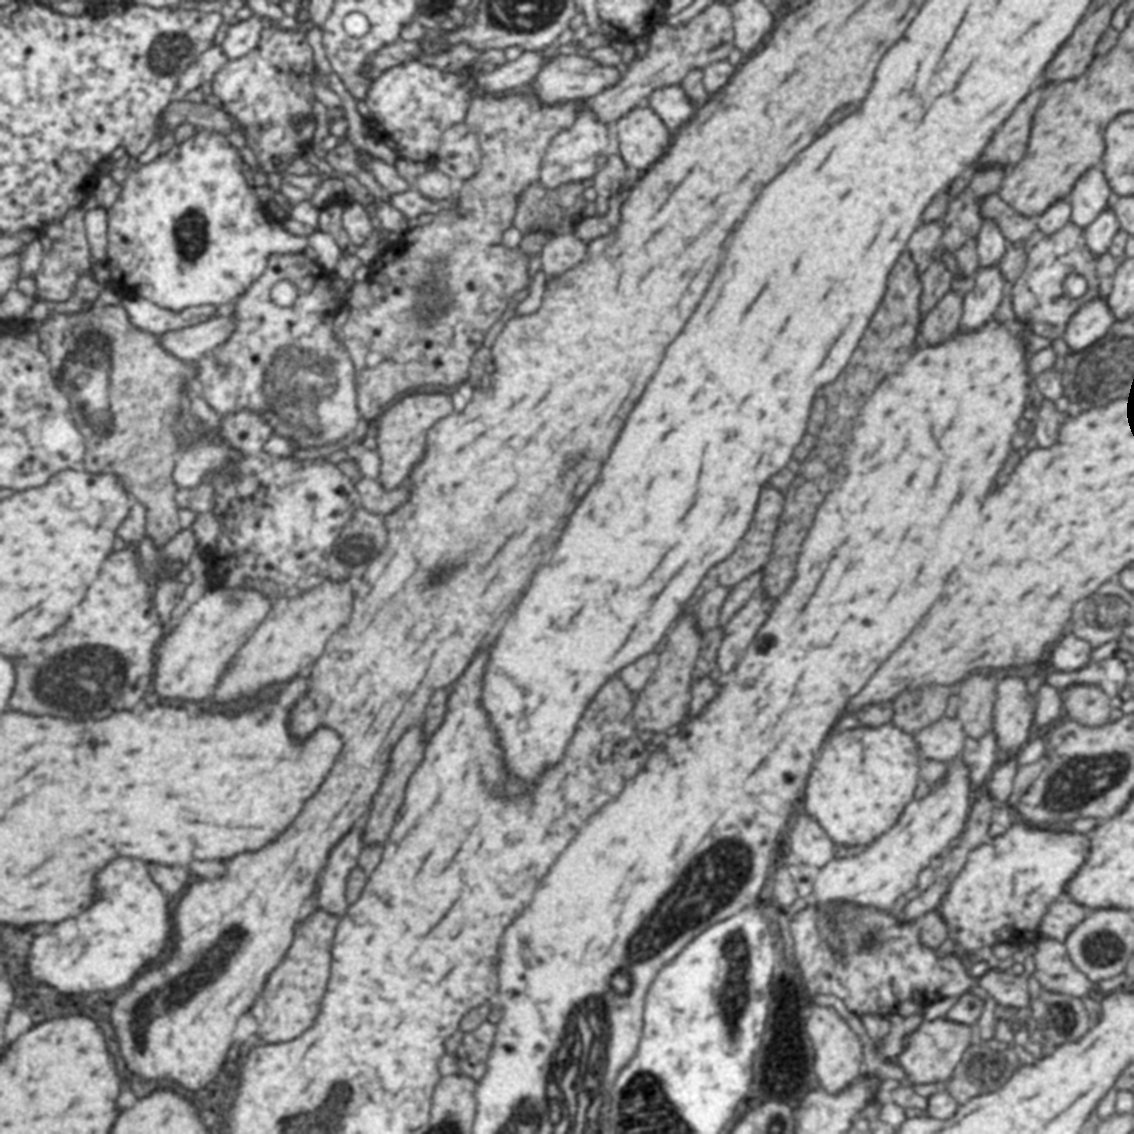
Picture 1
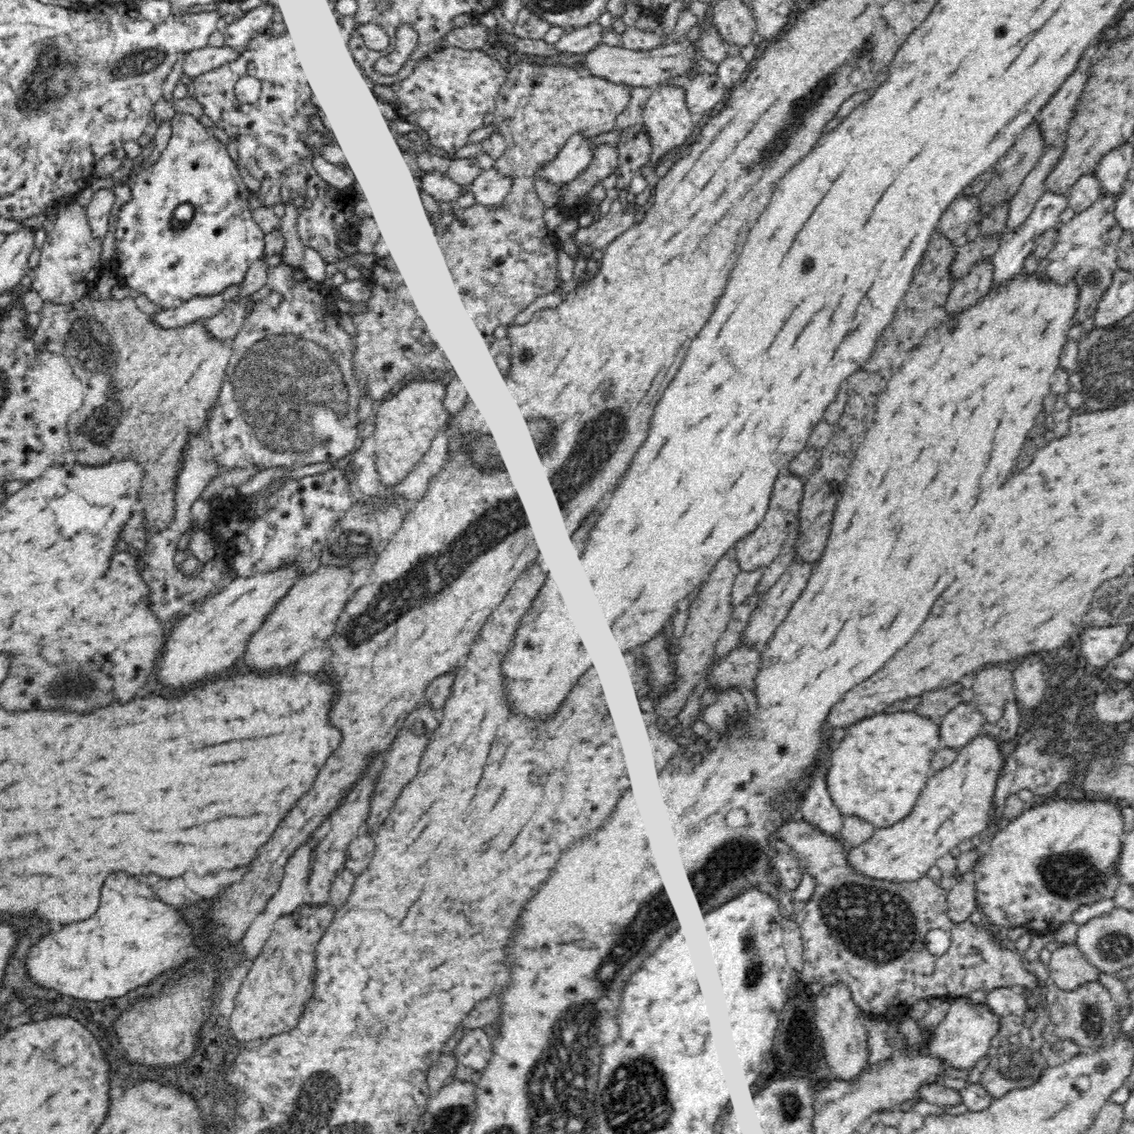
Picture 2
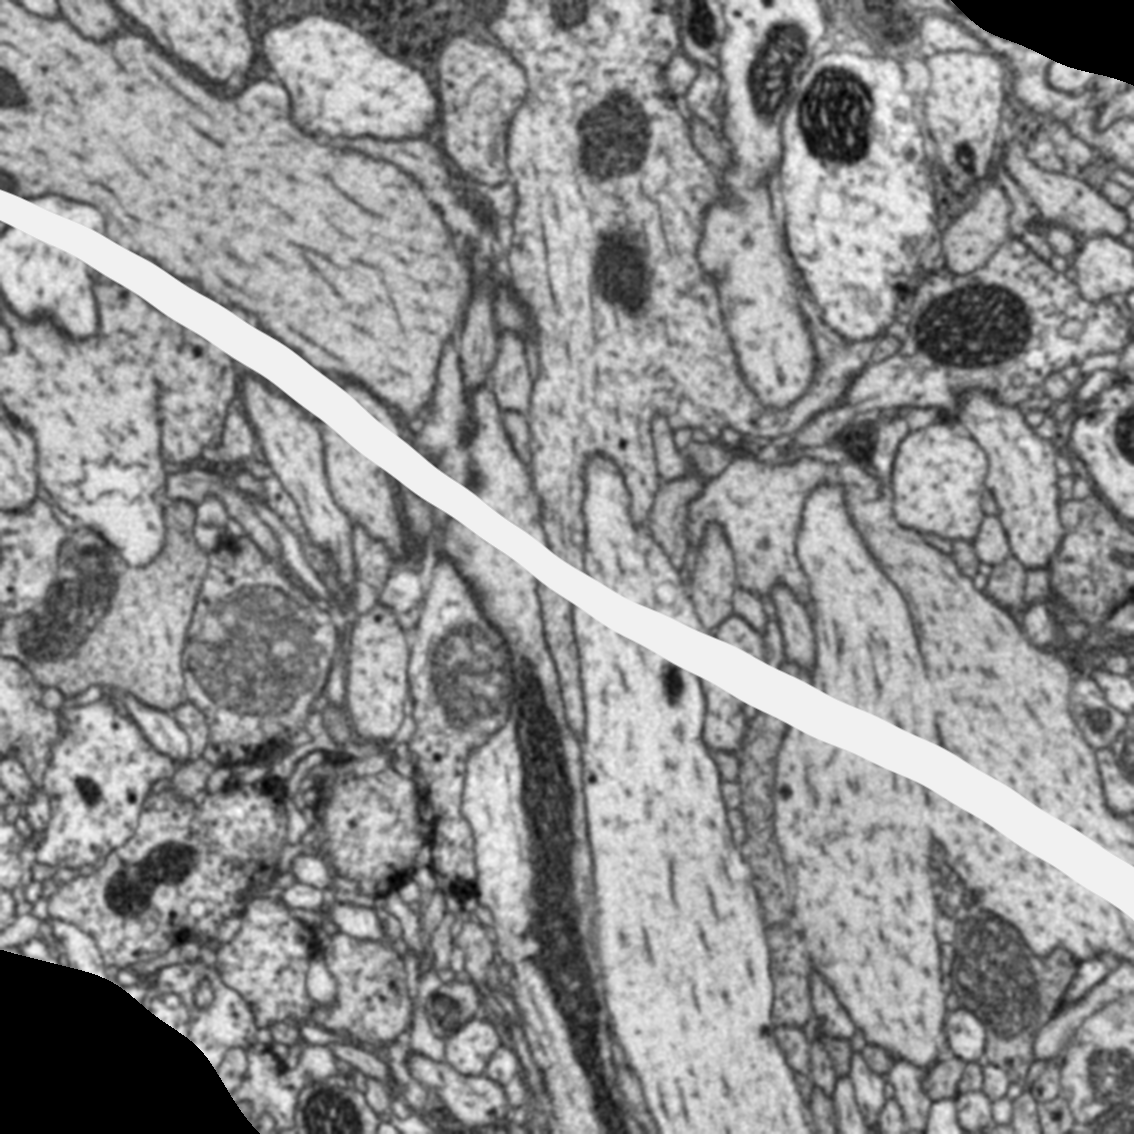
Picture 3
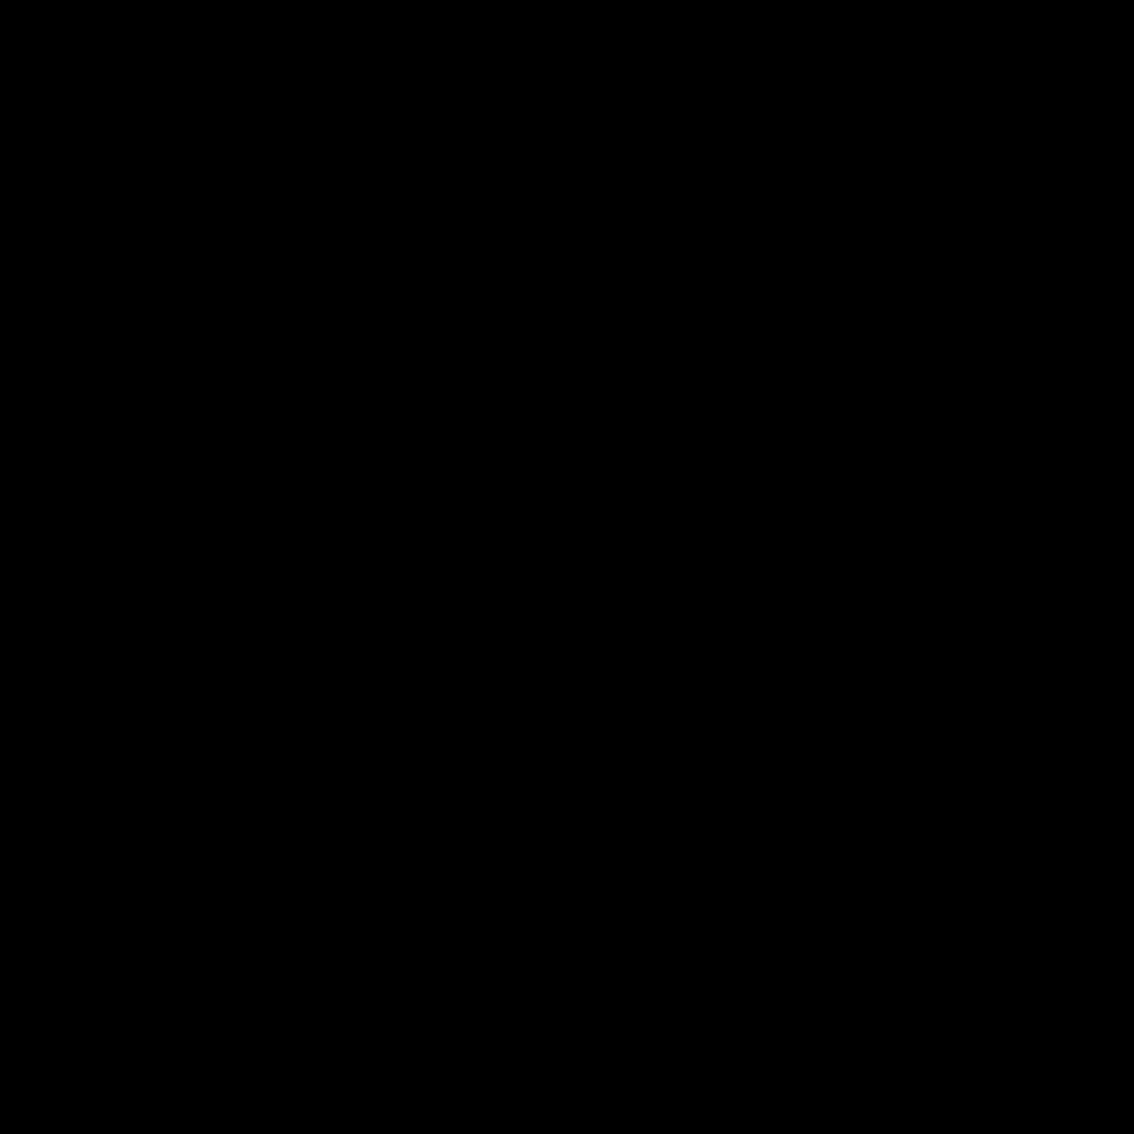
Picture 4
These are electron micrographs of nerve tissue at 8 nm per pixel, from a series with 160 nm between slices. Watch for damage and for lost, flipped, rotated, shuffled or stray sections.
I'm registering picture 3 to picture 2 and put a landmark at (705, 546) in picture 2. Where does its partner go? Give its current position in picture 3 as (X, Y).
(685, 610)

